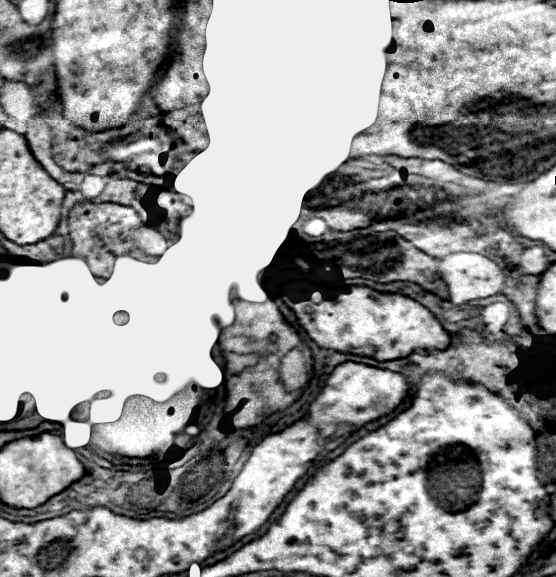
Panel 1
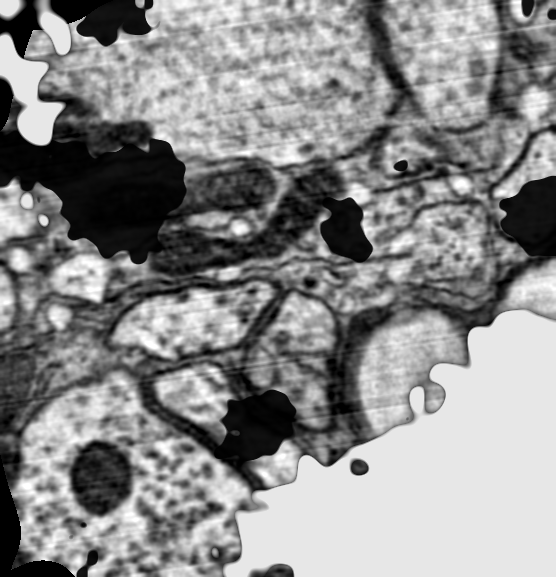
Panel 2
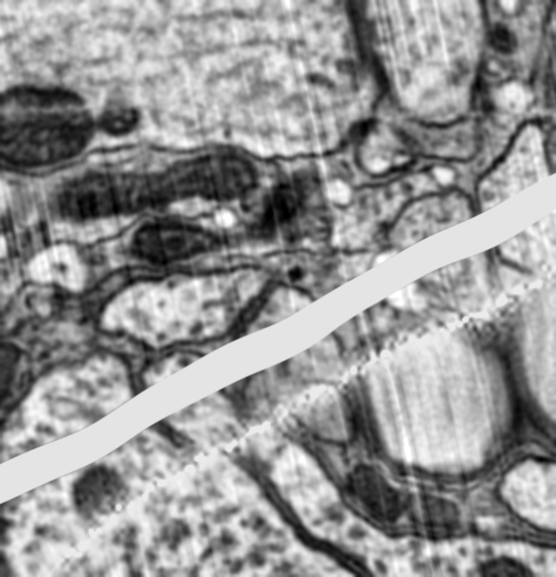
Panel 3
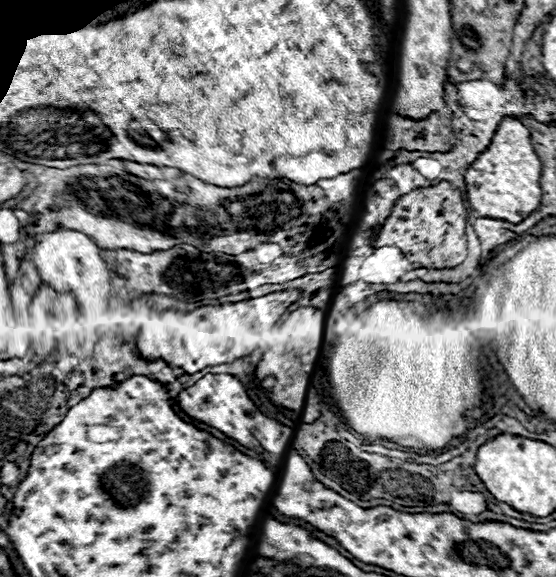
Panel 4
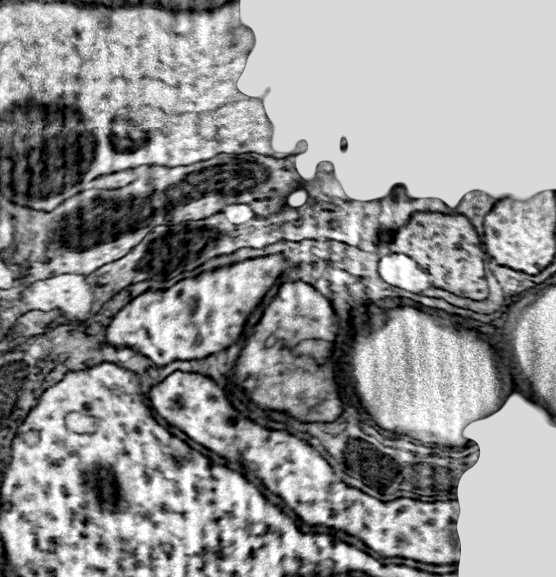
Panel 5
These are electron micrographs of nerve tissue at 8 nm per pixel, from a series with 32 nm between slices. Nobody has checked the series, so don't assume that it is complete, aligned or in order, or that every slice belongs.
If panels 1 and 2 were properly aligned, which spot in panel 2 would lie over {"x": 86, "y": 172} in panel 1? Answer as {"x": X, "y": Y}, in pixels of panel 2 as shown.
{"x": 469, "y": 172}

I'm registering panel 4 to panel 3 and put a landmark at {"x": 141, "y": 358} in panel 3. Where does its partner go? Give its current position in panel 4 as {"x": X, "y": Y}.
{"x": 176, "y": 383}

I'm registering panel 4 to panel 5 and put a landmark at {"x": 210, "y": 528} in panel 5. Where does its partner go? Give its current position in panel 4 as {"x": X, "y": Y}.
{"x": 235, "y": 507}

